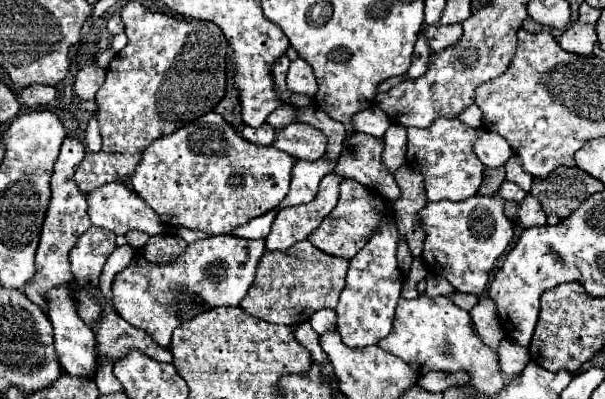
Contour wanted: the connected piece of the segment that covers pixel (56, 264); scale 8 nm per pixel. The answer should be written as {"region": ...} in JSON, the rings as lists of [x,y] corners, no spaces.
{"region":[[[66,136],[62,142],[62,148],[60,148],[60,154],[54,162],[54,172],[52,172],[52,180],[50,180],[52,196],[50,196],[50,204],[46,210],[40,244],[36,250],[36,276],[34,276],[32,284],[26,286],[26,292],[24,292],[34,304],[42,306],[44,312],[46,312],[46,300],[44,300],[46,290],[52,286],[58,286],[58,284],[72,282],[68,252],[78,242],[78,238],[92,226],[88,212],[86,212],[86,196],[80,192],[80,188],[74,182],[74,172],[78,170],[84,156],[86,156],[86,148],[82,146],[82,142],[74,136]]]}

